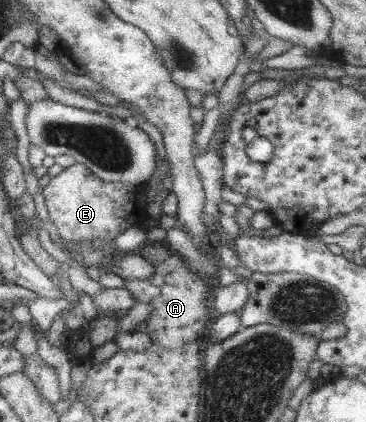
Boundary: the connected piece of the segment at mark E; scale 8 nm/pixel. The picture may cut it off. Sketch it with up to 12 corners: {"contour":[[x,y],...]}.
{"contour":[[81,163],[42,194],[64,249],[85,268],[149,219],[145,185],[105,182]]}

